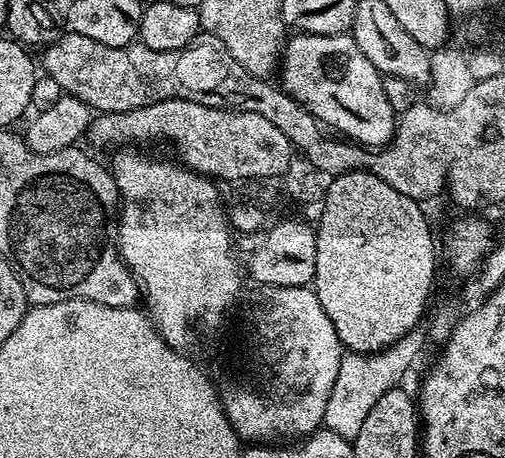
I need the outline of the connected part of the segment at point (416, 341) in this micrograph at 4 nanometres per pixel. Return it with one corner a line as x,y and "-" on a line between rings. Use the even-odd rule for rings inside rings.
413,329
382,351
345,354
342,365
338,365
338,377
330,389
330,399
326,401
323,426
338,433
338,437
343,439
356,439
358,429
362,429
362,424
365,423
370,409
374,409
378,397
382,397
382,393
401,382
400,378
411,369
412,362
419,357
424,343
426,344
425,332

